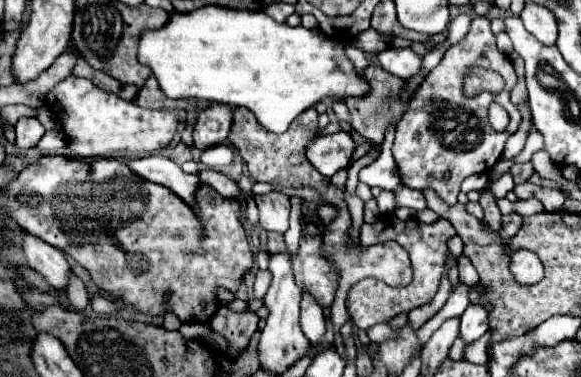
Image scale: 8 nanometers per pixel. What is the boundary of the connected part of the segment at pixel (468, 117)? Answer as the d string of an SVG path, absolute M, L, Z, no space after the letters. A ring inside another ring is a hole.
M474 17L468 35L458 43L454 43L452 47L448 47L440 65L434 67L416 87L414 99L410 99L410 111L402 115L396 127L392 155L396 159L402 181L408 187L420 191L424 191L424 187L432 187L446 205L456 205L462 179L466 179L472 173L488 173L500 159L506 139L520 125L520 113L510 101L514 81L516 81L514 67L508 55L498 51L496 37L490 31L490 19ZM474 67L498 71L504 77L506 87L496 95L480 93L476 97L466 97L462 89L466 71ZM494 99L510 113L510 125L504 133L496 133L488 123L488 105ZM444 171L452 173L450 181L442 181Z

